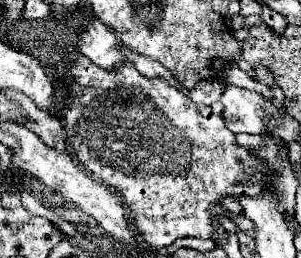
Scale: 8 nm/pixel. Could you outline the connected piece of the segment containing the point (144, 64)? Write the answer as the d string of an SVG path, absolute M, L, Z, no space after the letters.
M121 46L121 52L126 55L130 61L135 63L137 71L139 71L143 77L149 77L149 79L153 79L153 77L167 79L167 83L169 83L171 87L177 87L183 95L189 93L189 89L187 89L185 85L181 85L181 83L177 81L177 77L175 77L169 69L165 69L161 63L157 63L157 61L153 61L153 59L149 59L149 57L143 57L143 55L139 55L125 46Z

